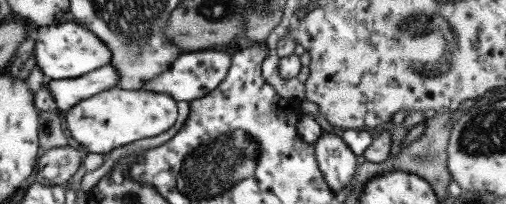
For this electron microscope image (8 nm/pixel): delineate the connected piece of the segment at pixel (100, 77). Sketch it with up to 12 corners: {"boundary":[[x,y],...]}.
{"boundary":[[110,63],[78,78],[50,79],[56,108],[119,87]]}

